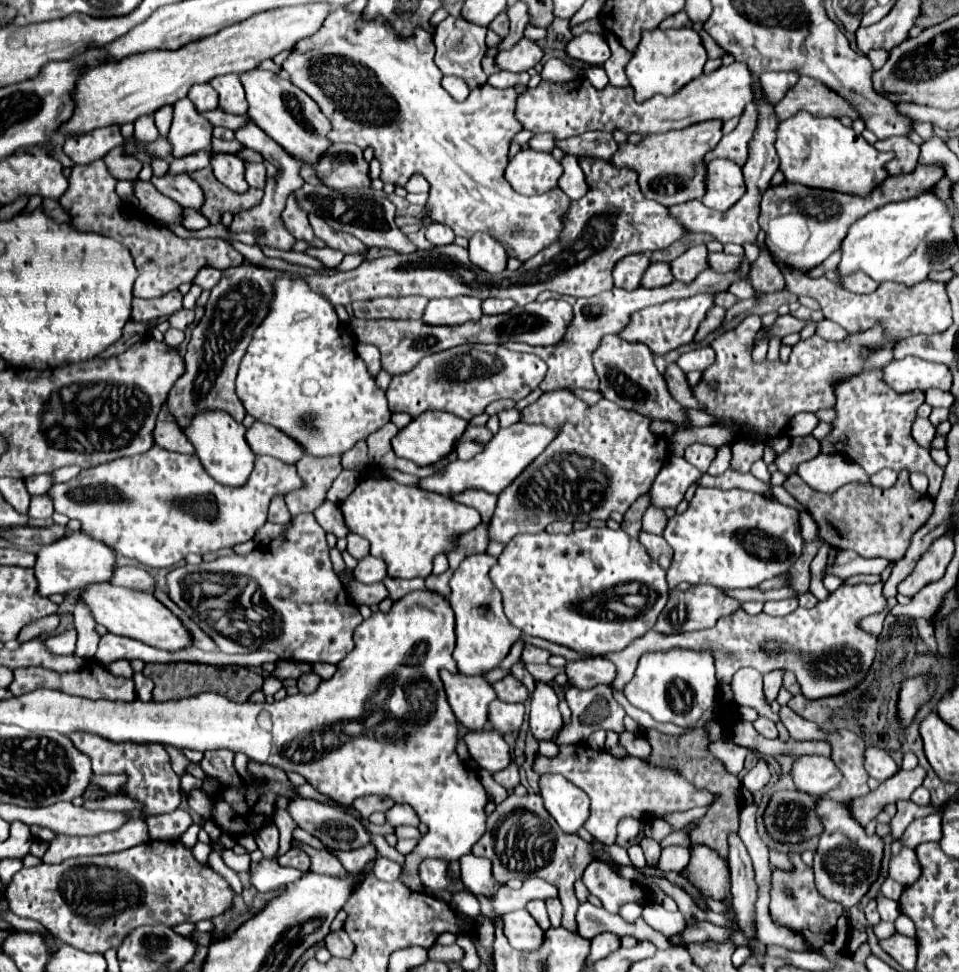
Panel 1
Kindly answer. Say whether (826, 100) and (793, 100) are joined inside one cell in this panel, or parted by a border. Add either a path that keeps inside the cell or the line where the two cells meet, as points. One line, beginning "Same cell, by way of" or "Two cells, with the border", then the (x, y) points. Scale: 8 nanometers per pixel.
Same cell, by way of (820, 100)

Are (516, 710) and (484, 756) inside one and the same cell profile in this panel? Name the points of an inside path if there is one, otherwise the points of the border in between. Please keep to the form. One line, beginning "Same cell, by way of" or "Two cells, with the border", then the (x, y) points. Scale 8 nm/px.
Two cells, with the border (489, 727), (494, 728), (496, 731), (498, 731), (498, 733), (501, 733), (504, 737), (506, 737)

